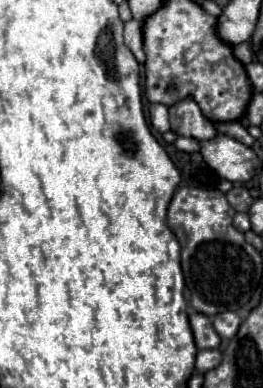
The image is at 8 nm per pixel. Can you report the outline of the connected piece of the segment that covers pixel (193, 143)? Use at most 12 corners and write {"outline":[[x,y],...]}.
{"outline":[[178,137],[174,145],[180,151],[194,153],[200,143],[192,137]]}

